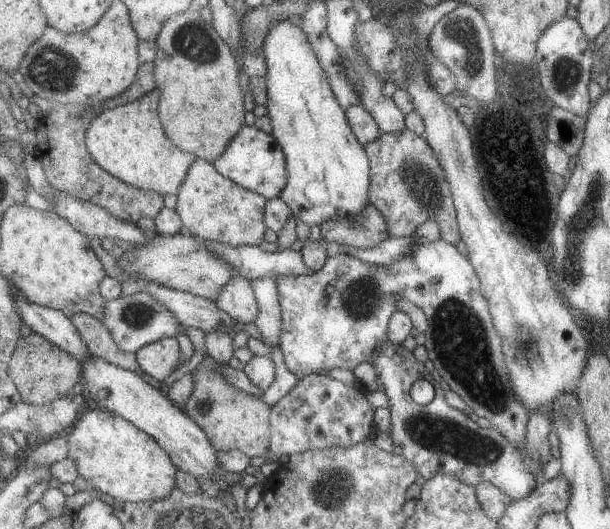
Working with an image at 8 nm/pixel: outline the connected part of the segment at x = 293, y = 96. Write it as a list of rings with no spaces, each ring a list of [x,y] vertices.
[[[284,20],[275,23],[261,42],[268,66],[265,77],[269,93],[267,106],[273,123],[273,134],[283,145],[287,155],[289,182],[280,198],[288,202],[296,221],[304,221],[308,225],[322,225],[344,216],[363,217],[367,205],[372,204],[369,196],[372,181],[371,158],[363,142],[353,132],[346,110],[340,105],[327,71],[307,33],[302,26]]]

